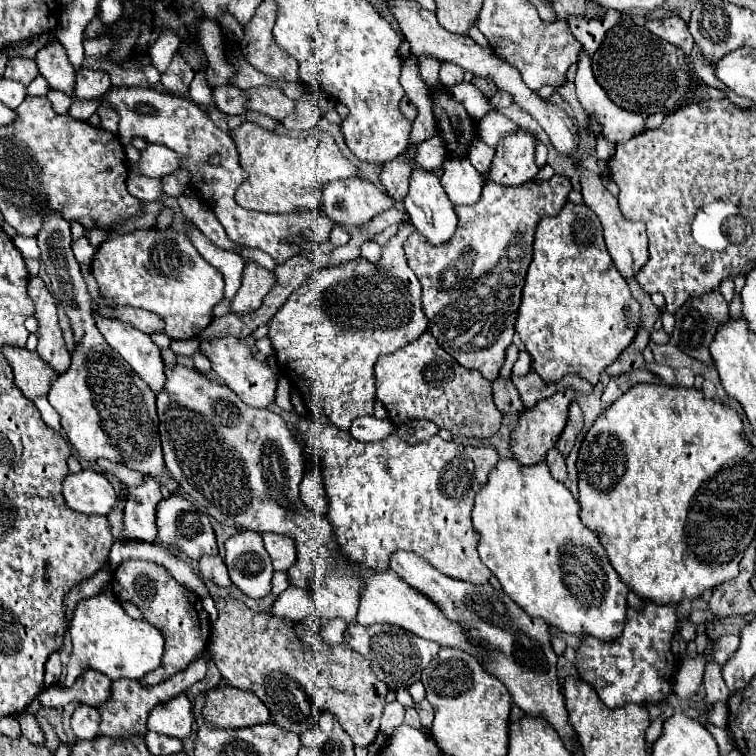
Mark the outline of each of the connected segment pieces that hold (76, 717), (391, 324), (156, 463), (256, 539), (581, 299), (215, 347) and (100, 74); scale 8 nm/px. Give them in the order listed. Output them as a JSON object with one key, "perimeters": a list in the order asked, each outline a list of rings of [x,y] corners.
{"perimeters":[[[[82,705],[72,715],[72,731],[78,739],[96,739],[100,733],[100,713],[96,709],[90,709],[88,705]]],[[[402,223],[382,247],[382,257],[376,263],[356,259],[344,265],[314,271],[306,279],[306,283],[302,283],[302,287],[298,287],[288,297],[284,307],[280,307],[280,311],[268,323],[268,337],[276,351],[280,375],[284,375],[292,383],[292,387],[299,391],[308,412],[310,410],[316,416],[326,415],[338,429],[350,429],[356,417],[374,413],[372,405],[376,397],[376,359],[382,353],[396,351],[406,343],[418,339],[428,329],[426,315],[420,307],[420,283],[408,269],[402,249],[402,243],[410,233],[414,233],[414,227],[410,223]]],[[[48,209],[36,241],[42,253],[42,263],[50,277],[52,293],[58,297],[58,301],[62,301],[76,337],[72,365],[66,373],[54,379],[48,391],[50,405],[62,417],[62,431],[82,459],[108,459],[146,475],[164,473],[166,465],[162,461],[158,435],[156,397],[150,393],[150,389],[146,389],[146,385],[142,385],[140,377],[130,369],[130,365],[126,365],[126,361],[122,361],[122,357],[110,349],[96,327],[90,309],[90,295],[80,275],[80,265],[72,255],[70,221],[66,221],[56,209]]],[[[236,533],[226,539],[226,557],[230,581],[248,597],[262,599],[270,593],[272,563],[258,533]]],[[[566,203],[558,215],[542,217],[516,319],[516,331],[534,359],[534,371],[546,383],[576,373],[596,385],[600,373],[630,345],[638,325],[640,305],[614,269],[596,213],[582,203]]],[[[220,337],[218,341],[200,341],[200,349],[210,359],[214,373],[228,385],[246,405],[252,407],[268,407],[274,403],[278,373],[268,365],[268,361],[254,359],[252,351],[236,337]]],[[[78,69],[76,99],[100,99],[110,89],[110,77],[102,69]]]]}

